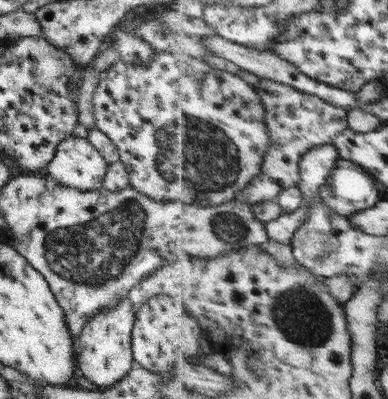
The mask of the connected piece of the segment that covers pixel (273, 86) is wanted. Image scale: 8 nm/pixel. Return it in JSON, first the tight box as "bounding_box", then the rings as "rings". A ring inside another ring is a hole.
{"bounding_box":[242,78,349,204],"rings":[[[267,78],[260,79],[256,90],[265,102],[271,146],[263,162],[263,172],[242,191],[242,200],[251,204],[277,200],[284,189],[298,186],[304,153],[316,147],[333,145],[337,136],[349,127],[349,111],[317,95],[308,95]]]}

